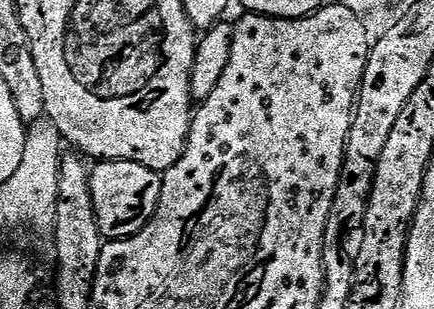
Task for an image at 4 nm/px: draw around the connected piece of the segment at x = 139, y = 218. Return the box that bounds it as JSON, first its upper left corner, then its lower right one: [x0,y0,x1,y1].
[91,160,163,239]

